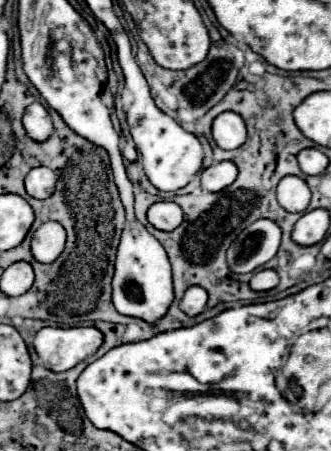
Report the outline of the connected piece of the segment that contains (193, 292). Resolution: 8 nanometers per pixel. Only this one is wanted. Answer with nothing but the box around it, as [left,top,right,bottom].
[181,286,207,316]

